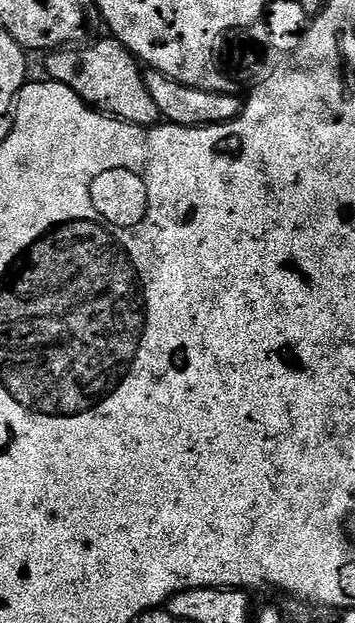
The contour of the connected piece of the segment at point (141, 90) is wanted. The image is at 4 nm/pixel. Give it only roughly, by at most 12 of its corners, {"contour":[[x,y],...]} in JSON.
{"contour":[[117,38],[49,51],[45,77],[87,106],[159,125],[143,67]]}

